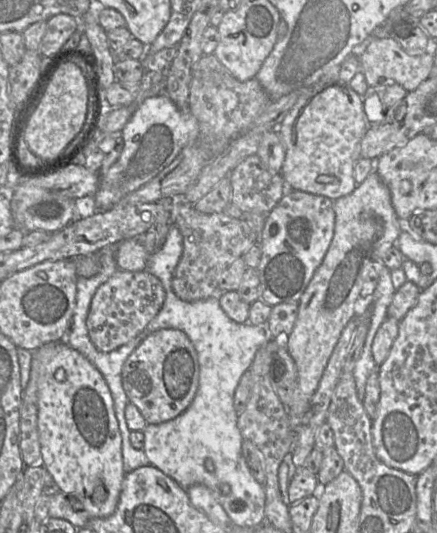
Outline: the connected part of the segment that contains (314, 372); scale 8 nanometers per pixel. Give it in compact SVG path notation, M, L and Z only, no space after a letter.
M375 171L357 185L352 193L334 200L333 210L335 225L332 241L298 302L298 315L293 330L283 340L298 374L295 400L291 406L286 407L295 433L299 422L310 408L343 329L363 304L360 297L363 271L381 261L385 251L396 244L404 225L393 208L388 187Z

